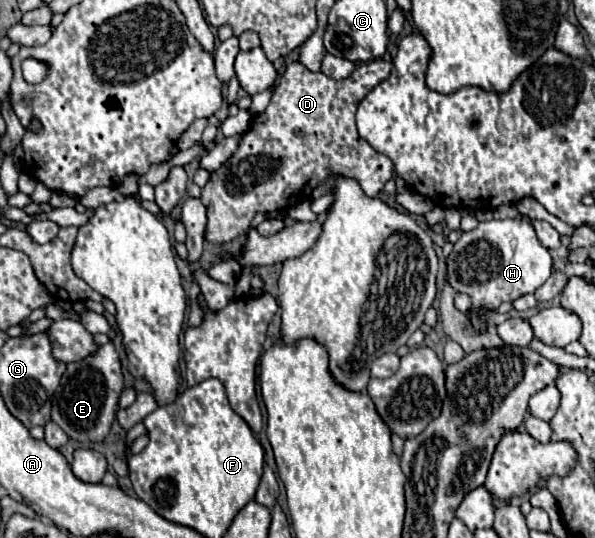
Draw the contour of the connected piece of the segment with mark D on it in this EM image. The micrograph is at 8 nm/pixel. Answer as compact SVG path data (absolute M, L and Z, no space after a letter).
M373 60L359 64L357 70L345 80L331 80L323 72L311 72L299 62L287 62L285 72L279 76L275 94L263 114L251 118L249 130L241 136L237 152L211 174L209 182L203 186L201 202L207 208L207 232L205 240L211 244L225 244L251 230L251 220L257 212L289 210L295 204L311 196L311 182L315 174L315 184L327 180L329 176L353 178L359 182L363 192L371 198L379 196L385 182L393 178L393 164L387 156L375 152L357 132L355 112L359 102L391 74L393 64L385 60Z

